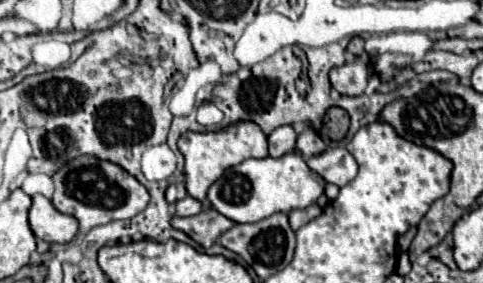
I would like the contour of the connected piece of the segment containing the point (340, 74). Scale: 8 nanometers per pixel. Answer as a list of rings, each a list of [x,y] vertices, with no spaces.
[[[363,59],[345,63],[343,67],[331,69],[331,85],[341,95],[361,95],[369,81],[369,69]]]

